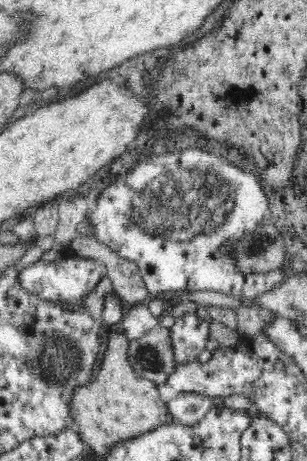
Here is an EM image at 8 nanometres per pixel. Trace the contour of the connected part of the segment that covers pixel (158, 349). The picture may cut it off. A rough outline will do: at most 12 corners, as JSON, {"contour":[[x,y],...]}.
{"contour":[[169,330],[129,340],[136,375],[159,385],[175,366]]}

